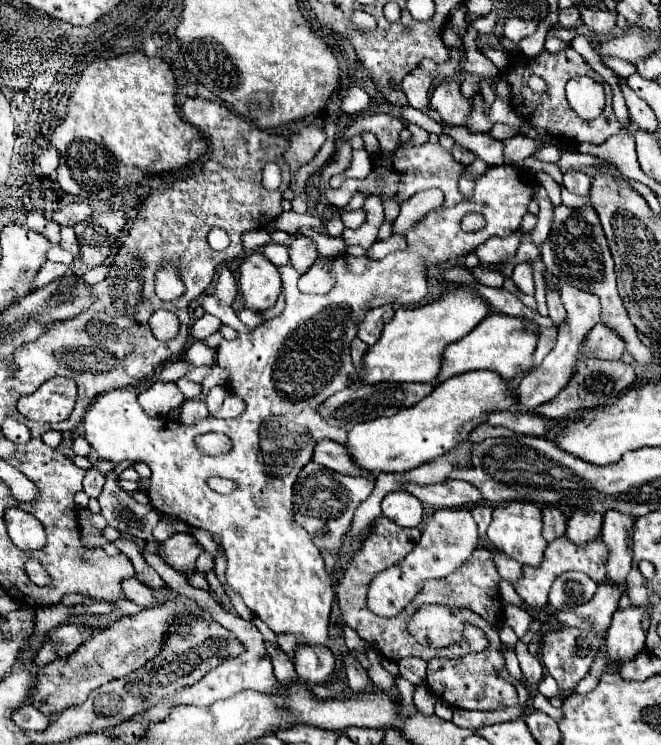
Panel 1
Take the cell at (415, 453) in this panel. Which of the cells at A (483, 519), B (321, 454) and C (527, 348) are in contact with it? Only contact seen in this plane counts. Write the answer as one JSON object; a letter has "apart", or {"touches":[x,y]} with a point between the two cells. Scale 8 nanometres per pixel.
{"A":"apart","B":{"touches":[355,463]},"C":{"touches":[472,372]}}

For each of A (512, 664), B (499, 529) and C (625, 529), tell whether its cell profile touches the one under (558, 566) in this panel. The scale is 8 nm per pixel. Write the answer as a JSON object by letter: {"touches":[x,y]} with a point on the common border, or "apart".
{"A":"apart","B":{"touches":[541,560]},"C":{"touches":[605,558]}}

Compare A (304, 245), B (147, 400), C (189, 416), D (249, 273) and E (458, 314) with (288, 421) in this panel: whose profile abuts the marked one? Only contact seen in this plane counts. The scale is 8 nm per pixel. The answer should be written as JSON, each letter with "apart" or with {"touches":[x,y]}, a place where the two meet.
{"A":{"touches":[293,269]},"B":{"touches":[145,410]},"C":{"touches":[192,423]},"D":{"touches":[280,279]},"E":{"touches":[409,306]}}

